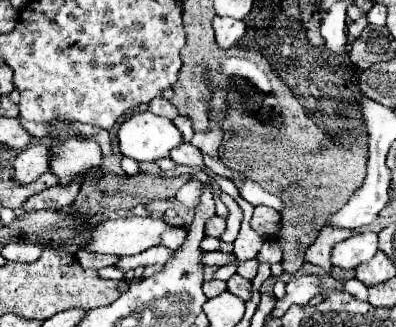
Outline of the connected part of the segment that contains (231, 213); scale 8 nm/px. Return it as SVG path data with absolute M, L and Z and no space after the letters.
M222 194L224 204L228 206L228 218L226 218L226 232L218 238L222 242L234 242L240 230L240 222L242 222L242 210L240 206L234 202L234 198L230 198L228 194Z

